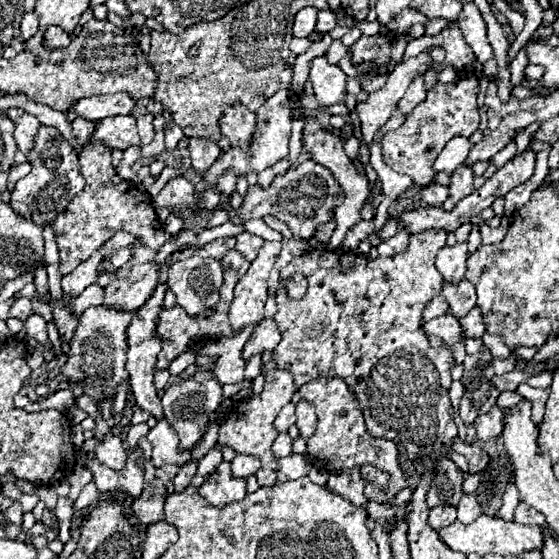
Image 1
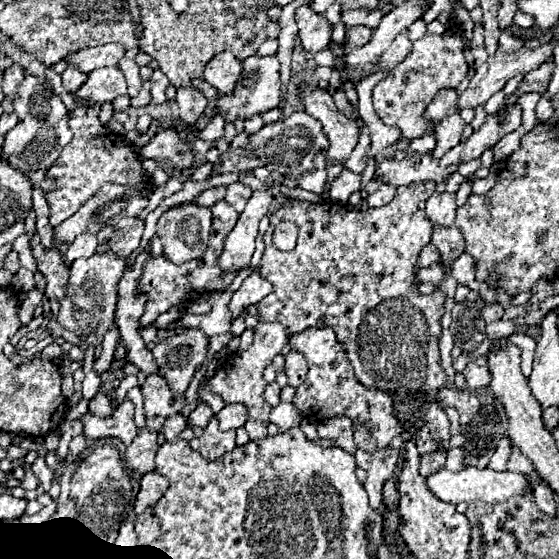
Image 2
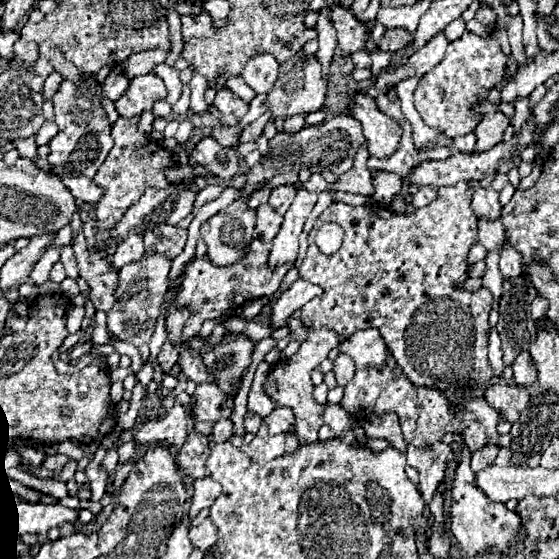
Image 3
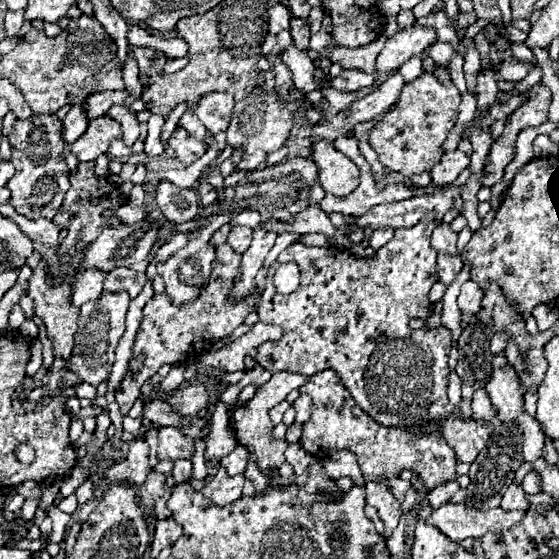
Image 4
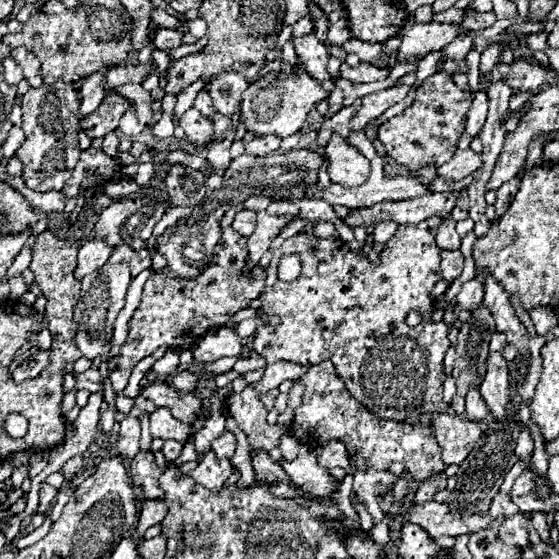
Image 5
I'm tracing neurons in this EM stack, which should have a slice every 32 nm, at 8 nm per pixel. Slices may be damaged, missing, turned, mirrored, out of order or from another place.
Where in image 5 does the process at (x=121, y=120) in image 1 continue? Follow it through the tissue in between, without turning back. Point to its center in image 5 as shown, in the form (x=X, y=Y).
(x=106, y=119)

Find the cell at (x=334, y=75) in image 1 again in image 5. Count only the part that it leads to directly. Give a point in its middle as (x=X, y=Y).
(x=313, y=54)

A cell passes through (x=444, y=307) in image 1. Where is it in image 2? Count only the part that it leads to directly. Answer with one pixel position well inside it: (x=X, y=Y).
(x=430, y=255)

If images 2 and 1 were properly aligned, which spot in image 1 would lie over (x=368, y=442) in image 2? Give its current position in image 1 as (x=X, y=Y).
(x=378, y=492)

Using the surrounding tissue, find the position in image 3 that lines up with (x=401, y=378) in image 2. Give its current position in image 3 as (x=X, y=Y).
(x=450, y=376)

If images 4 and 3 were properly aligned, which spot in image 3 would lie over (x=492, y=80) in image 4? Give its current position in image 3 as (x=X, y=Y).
(x=536, y=42)

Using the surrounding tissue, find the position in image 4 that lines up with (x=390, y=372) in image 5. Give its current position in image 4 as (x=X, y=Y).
(x=394, y=378)

